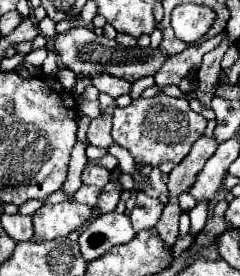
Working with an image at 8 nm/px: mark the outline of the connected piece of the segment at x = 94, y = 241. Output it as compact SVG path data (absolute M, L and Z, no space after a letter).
M107 212L85 226L85 230L79 236L79 250L83 258L95 260L101 258L109 248L127 244L133 238L135 230L127 214Z

